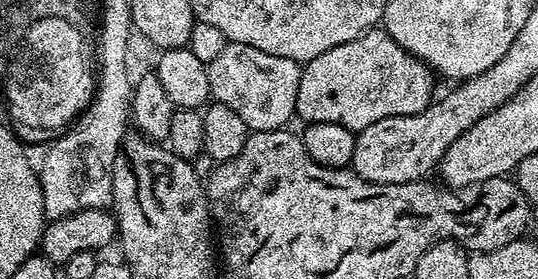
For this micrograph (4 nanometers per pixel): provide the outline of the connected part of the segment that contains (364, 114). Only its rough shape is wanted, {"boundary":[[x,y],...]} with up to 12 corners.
{"boundary":[[379,27],[302,66],[295,117],[356,131],[431,104]]}

